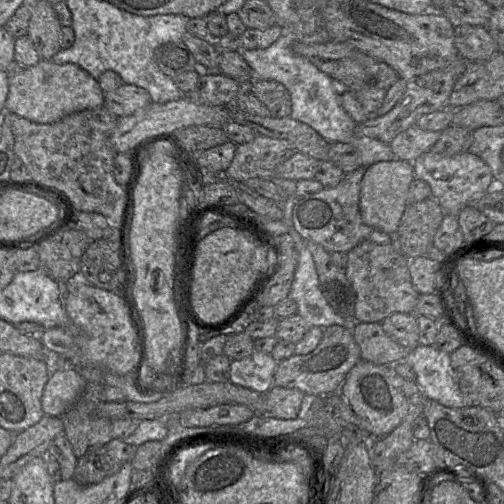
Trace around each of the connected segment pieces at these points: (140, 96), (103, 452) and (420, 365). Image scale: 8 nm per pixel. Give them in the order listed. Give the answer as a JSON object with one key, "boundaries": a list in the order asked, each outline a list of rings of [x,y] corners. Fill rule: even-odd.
{"boundaries":[[[[123,83],[116,90],[104,94],[103,106],[118,118],[131,115],[150,102],[151,97],[145,89]]],[[[112,439],[79,458],[72,479],[80,485],[99,483],[117,473],[125,463],[132,462],[136,449],[121,439]]],[[[418,345],[402,361],[413,368],[415,382],[428,400],[451,408],[464,407],[464,400],[450,365],[449,353],[433,345]]]]}

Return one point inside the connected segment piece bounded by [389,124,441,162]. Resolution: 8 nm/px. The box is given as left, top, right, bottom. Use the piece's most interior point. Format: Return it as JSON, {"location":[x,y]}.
{"location":[410,144]}

